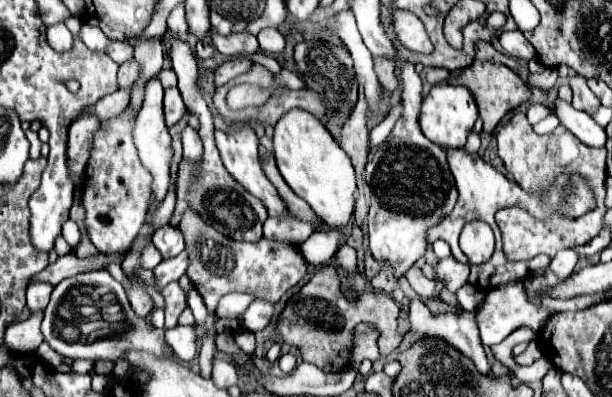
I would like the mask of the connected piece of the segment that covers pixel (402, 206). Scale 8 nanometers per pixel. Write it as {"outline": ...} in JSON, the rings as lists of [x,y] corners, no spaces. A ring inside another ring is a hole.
{"outline":[[[411,63],[399,65],[401,71],[401,101],[403,101],[403,115],[395,123],[391,135],[377,147],[369,151],[369,161],[365,169],[365,181],[371,187],[371,197],[369,197],[369,249],[377,261],[391,261],[395,267],[395,275],[401,277],[403,269],[407,265],[413,265],[419,257],[425,255],[427,251],[427,231],[435,227],[439,221],[451,213],[455,201],[457,201],[457,189],[453,175],[447,165],[447,151],[435,143],[431,143],[419,129],[419,109],[423,101],[423,87],[421,87],[421,77],[415,73],[415,67]]]}

